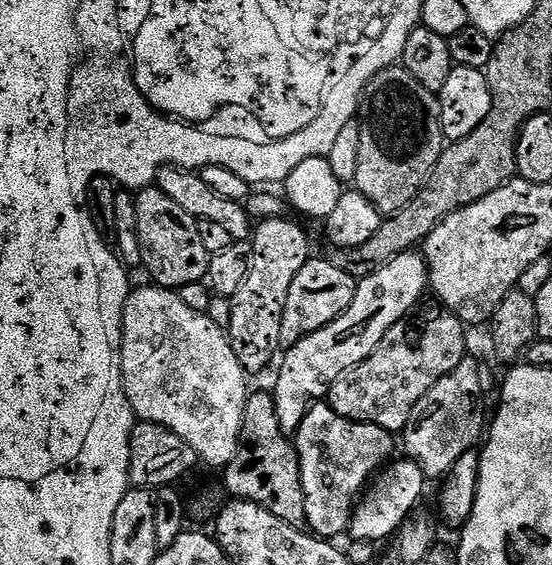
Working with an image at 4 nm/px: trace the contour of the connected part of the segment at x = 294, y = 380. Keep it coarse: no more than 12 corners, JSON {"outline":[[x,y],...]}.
{"outline":[[404,253],[353,287],[340,317],[283,353],[279,419],[378,347],[428,286]]}

